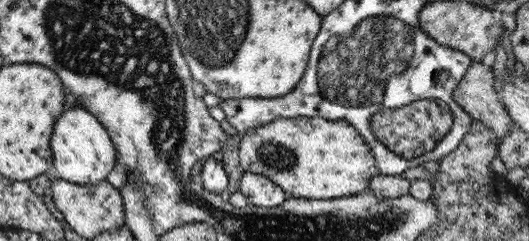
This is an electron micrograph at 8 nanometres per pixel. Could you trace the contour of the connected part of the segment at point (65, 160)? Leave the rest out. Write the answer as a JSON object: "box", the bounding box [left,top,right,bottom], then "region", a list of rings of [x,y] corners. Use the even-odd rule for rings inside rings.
{"box":[50,103,114,184],"region":[[[76,103],[55,118],[50,133],[50,152],[53,158],[51,176],[70,184],[98,184],[114,167],[114,147],[102,125]]]}

